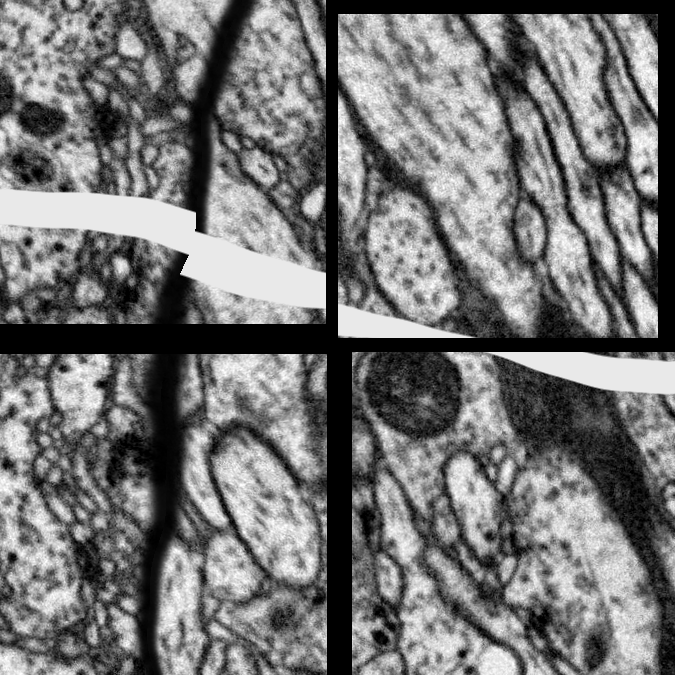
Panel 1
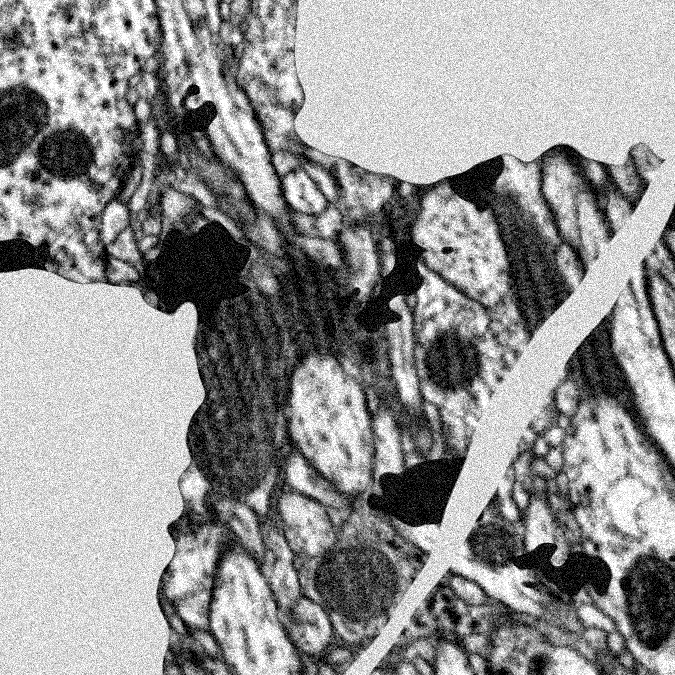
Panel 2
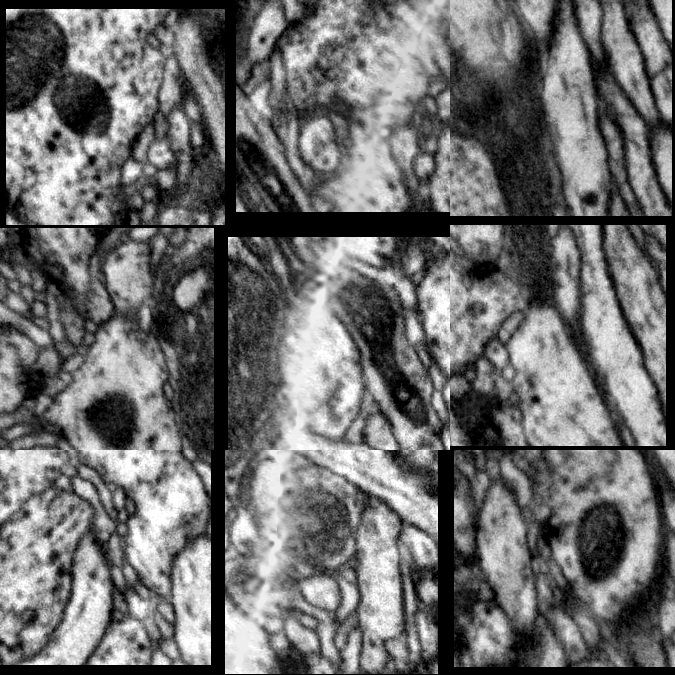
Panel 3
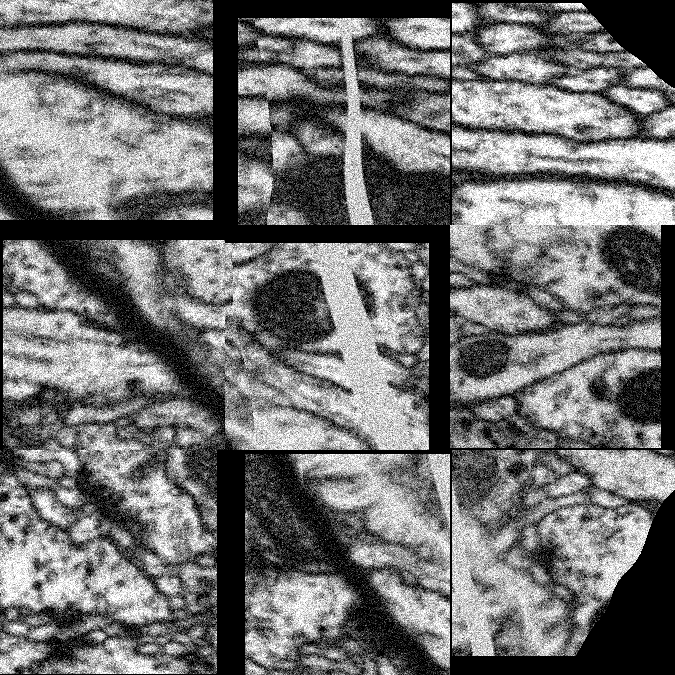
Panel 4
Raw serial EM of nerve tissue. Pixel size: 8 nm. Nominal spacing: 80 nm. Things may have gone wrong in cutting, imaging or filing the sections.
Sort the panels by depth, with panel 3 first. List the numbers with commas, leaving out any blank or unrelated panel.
3, 2, 4, 1

